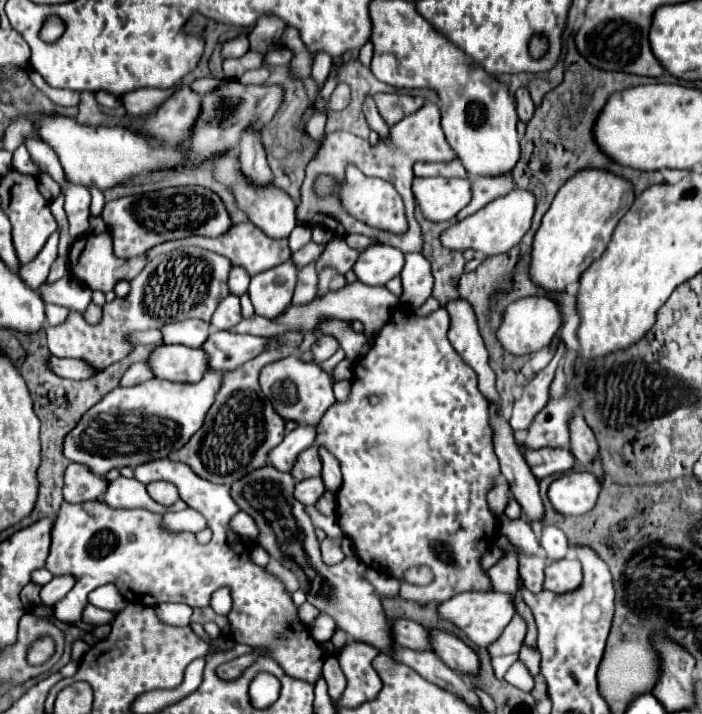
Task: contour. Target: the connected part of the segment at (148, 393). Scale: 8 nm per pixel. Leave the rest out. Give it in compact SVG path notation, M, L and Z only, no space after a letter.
M206 371L198 383L172 383L164 379L150 379L136 387L116 387L100 403L90 407L76 423L76 427L64 437L62 455L72 463L86 465L94 475L100 477L106 475L110 469L136 467L152 459L164 459L174 449L186 445L186 441L202 427L206 413L210 411L220 387L222 387L222 373L218 371Z

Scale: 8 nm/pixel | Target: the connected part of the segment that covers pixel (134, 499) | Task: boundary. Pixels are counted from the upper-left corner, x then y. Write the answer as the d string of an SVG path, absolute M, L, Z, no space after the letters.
M120 477L118 481L112 481L102 495L102 499L110 507L144 507L144 509L154 509L154 513L168 513L168 511L182 511L188 506L181 499L177 500L172 507L158 505L146 491L142 483L136 479L126 479Z

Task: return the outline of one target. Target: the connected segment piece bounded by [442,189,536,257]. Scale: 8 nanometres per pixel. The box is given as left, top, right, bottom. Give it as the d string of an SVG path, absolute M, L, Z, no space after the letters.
M514 189L508 195L490 201L486 207L482 207L480 211L476 211L470 217L466 217L464 221L458 221L450 229L446 229L442 233L442 245L448 249L454 249L454 251L474 249L478 253L484 253L486 257L506 253L514 245L518 245L520 239L524 237L524 233L530 229L534 209L536 209L534 193L526 191L526 189Z

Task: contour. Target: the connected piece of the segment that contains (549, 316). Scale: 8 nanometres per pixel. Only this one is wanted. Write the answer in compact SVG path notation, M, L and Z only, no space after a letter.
M546 295L524 297L522 301L514 301L514 305L510 305L510 309L506 309L506 317L498 331L498 341L502 343L502 347L506 351L510 351L514 355L534 353L534 351L540 351L550 345L550 341L556 335L556 331L560 329L560 325L562 325L562 315L560 315L560 305L556 299L546 297Z

